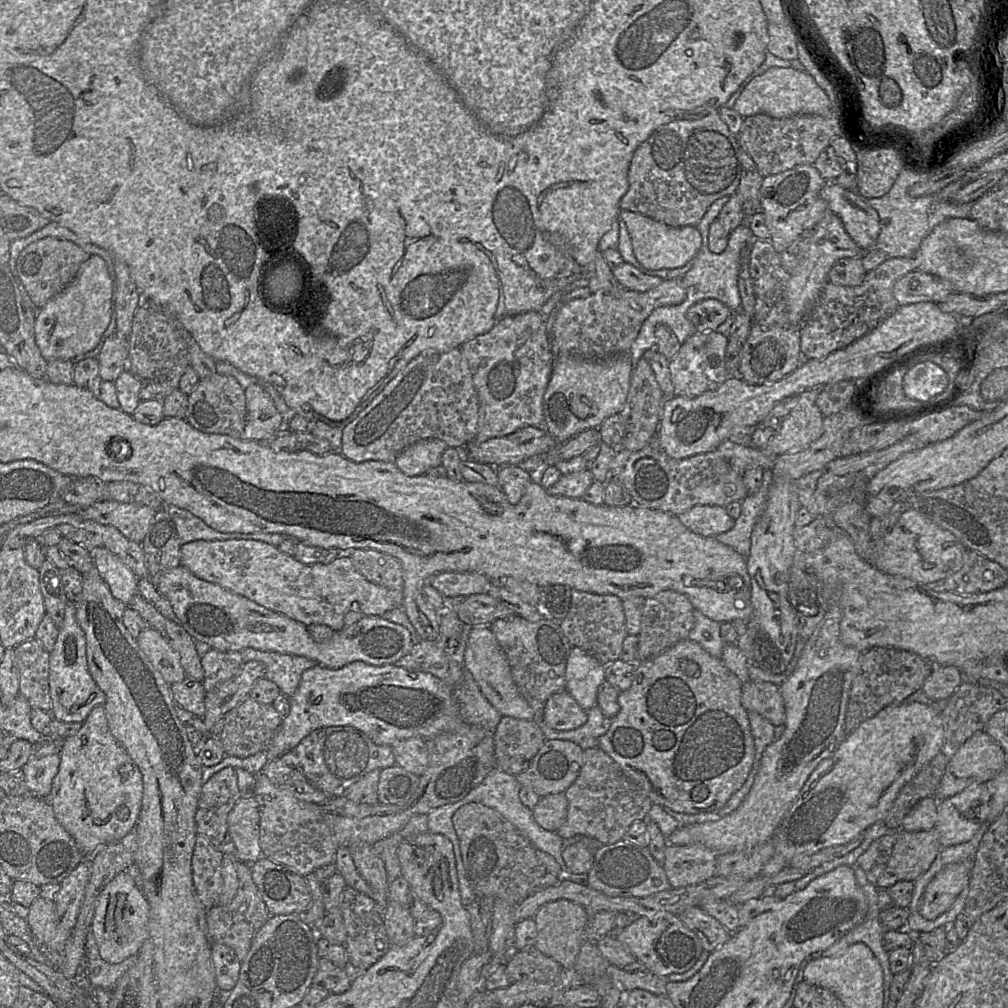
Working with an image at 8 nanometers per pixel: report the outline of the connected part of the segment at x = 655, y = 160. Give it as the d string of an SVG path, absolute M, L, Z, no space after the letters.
M719 110L713 111L701 118L679 119L674 120L668 124L659 126L651 133L651 135L644 142L642 142L637 147L637 149L634 152L628 171L629 187L627 192L620 201L620 209L646 215L672 227L682 227L682 226L697 227L700 221L703 219L709 207L716 200L723 198L724 196L731 196L732 194L737 192L742 174L742 166L739 161L740 148L741 146L738 141L738 135L733 134L729 130L727 124L721 119Z

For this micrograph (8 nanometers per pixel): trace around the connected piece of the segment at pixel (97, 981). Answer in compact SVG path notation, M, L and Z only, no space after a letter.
M91 932L88 933L86 940L85 960L92 987L112 991L118 979L133 966L137 956L131 956L121 963L110 964L101 958L97 942Z

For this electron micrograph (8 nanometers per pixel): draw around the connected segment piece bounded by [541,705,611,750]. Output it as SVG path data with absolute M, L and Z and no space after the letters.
M598 705L591 707L586 712L586 723L574 730L554 730L541 724L545 738L572 741L583 750L597 747L599 738L610 728L611 718L606 717Z

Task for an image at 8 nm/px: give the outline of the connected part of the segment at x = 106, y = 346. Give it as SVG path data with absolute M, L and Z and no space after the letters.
M116 333L109 336L103 343L97 356L99 375L103 381L114 381L128 365L129 342L127 338Z

